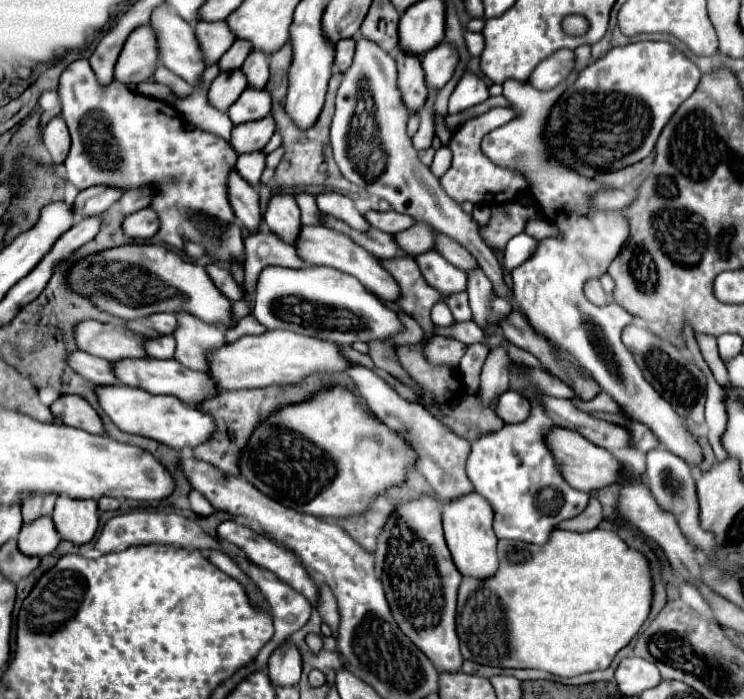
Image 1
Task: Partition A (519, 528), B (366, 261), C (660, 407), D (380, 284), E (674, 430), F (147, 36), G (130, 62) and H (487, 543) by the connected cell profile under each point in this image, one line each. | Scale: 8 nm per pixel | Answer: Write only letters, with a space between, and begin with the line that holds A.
A
B D
C E
F G
H

